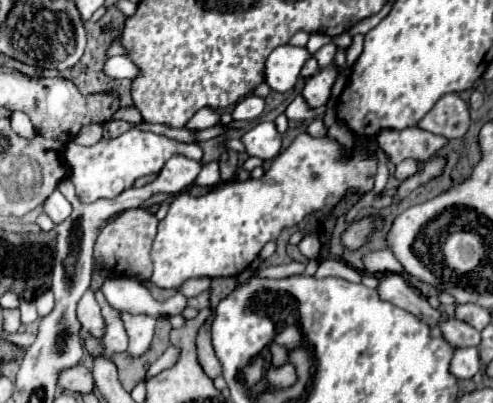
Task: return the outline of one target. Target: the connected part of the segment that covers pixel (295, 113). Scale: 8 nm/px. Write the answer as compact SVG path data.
M301 95L299 97L295 97L289 105L287 105L287 109L285 109L285 115L287 115L287 119L297 119L297 121L305 121L305 119L313 119L313 117L317 117L317 114L324 114L327 110L327 106L324 105L318 109L313 109L313 111L309 111L309 107L305 107L305 101L301 99Z

